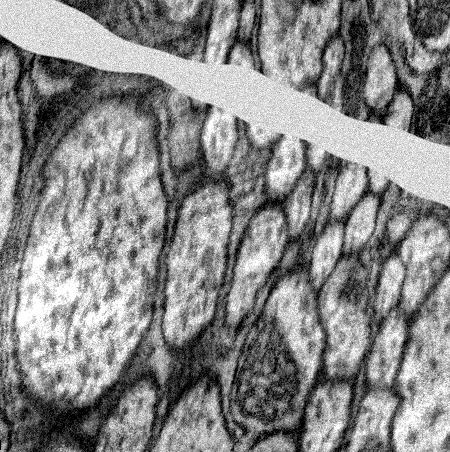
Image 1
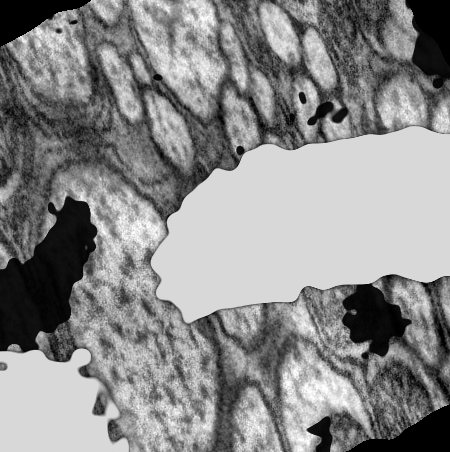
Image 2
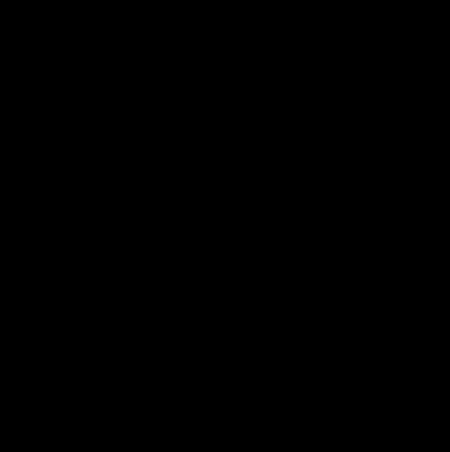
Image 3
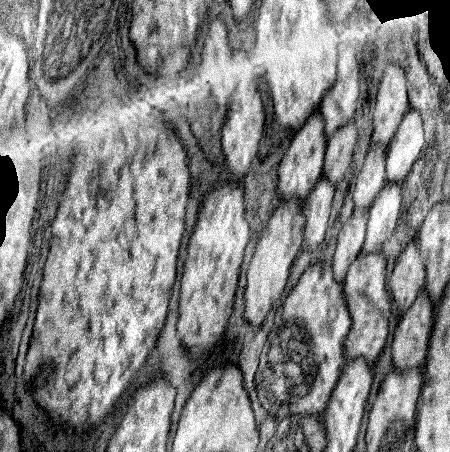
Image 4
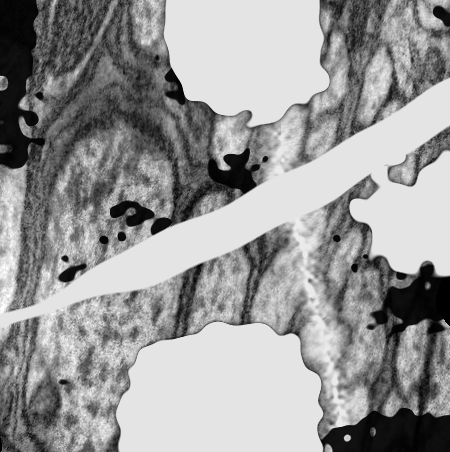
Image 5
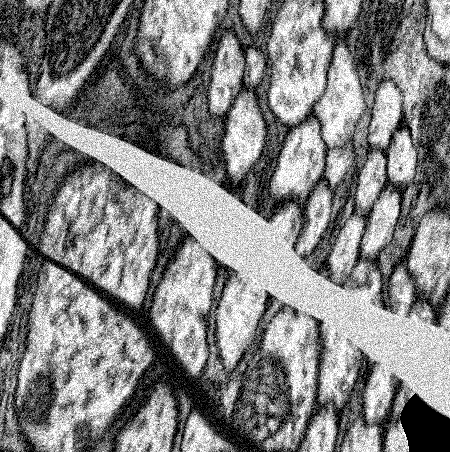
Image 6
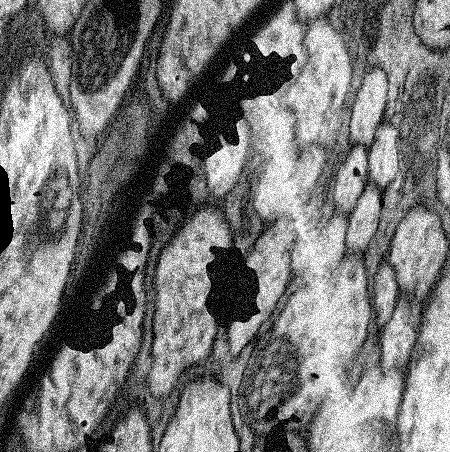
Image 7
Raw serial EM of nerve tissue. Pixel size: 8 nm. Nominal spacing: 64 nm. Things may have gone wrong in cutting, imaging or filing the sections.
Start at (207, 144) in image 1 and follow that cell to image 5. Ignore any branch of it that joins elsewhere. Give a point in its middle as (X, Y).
(231, 132)

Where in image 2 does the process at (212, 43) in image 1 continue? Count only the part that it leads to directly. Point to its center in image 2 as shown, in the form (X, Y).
(126, 92)

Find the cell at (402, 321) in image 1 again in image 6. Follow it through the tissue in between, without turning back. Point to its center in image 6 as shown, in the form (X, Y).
(380, 389)

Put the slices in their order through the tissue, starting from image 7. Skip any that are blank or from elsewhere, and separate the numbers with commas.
7, 6, 5, 4, 2, 1

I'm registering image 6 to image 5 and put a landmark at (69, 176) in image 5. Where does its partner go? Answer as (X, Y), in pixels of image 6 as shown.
(60, 203)

